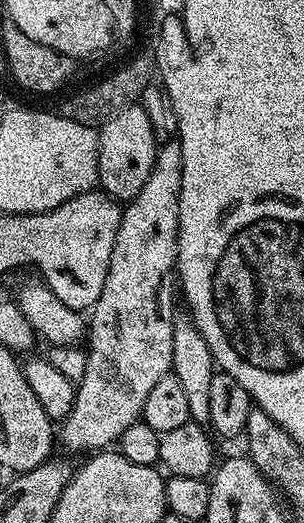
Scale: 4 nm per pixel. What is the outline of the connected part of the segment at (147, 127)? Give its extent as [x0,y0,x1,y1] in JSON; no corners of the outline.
[98,103,158,203]

